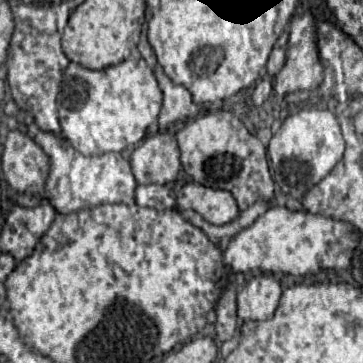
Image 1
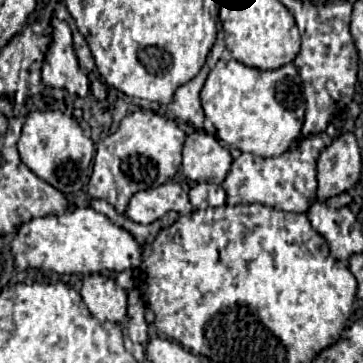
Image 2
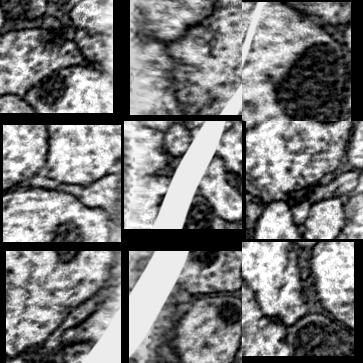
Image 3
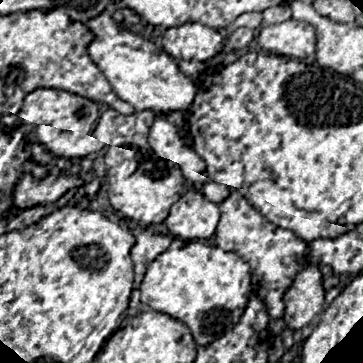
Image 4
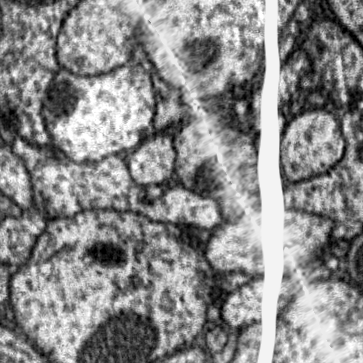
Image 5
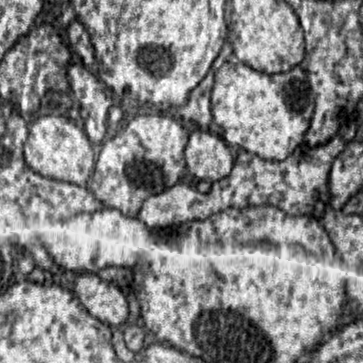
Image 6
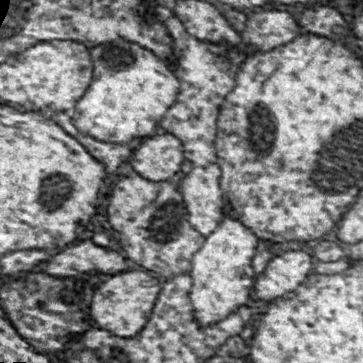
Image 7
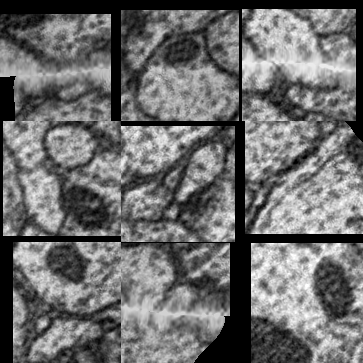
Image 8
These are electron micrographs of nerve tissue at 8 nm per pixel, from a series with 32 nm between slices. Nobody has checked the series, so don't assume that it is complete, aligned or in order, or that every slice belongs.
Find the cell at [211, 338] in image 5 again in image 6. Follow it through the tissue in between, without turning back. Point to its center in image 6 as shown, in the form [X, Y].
[133, 336]

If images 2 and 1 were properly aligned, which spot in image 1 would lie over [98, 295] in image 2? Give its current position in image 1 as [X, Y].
[264, 295]

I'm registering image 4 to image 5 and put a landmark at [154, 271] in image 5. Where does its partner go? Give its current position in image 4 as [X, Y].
[241, 127]

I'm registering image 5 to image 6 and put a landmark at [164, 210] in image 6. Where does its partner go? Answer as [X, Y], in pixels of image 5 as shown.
[193, 213]

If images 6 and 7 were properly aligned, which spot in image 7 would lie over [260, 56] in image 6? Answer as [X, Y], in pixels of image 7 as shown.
[71, 86]

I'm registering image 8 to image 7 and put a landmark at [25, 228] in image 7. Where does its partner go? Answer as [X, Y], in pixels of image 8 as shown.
[107, 282]

